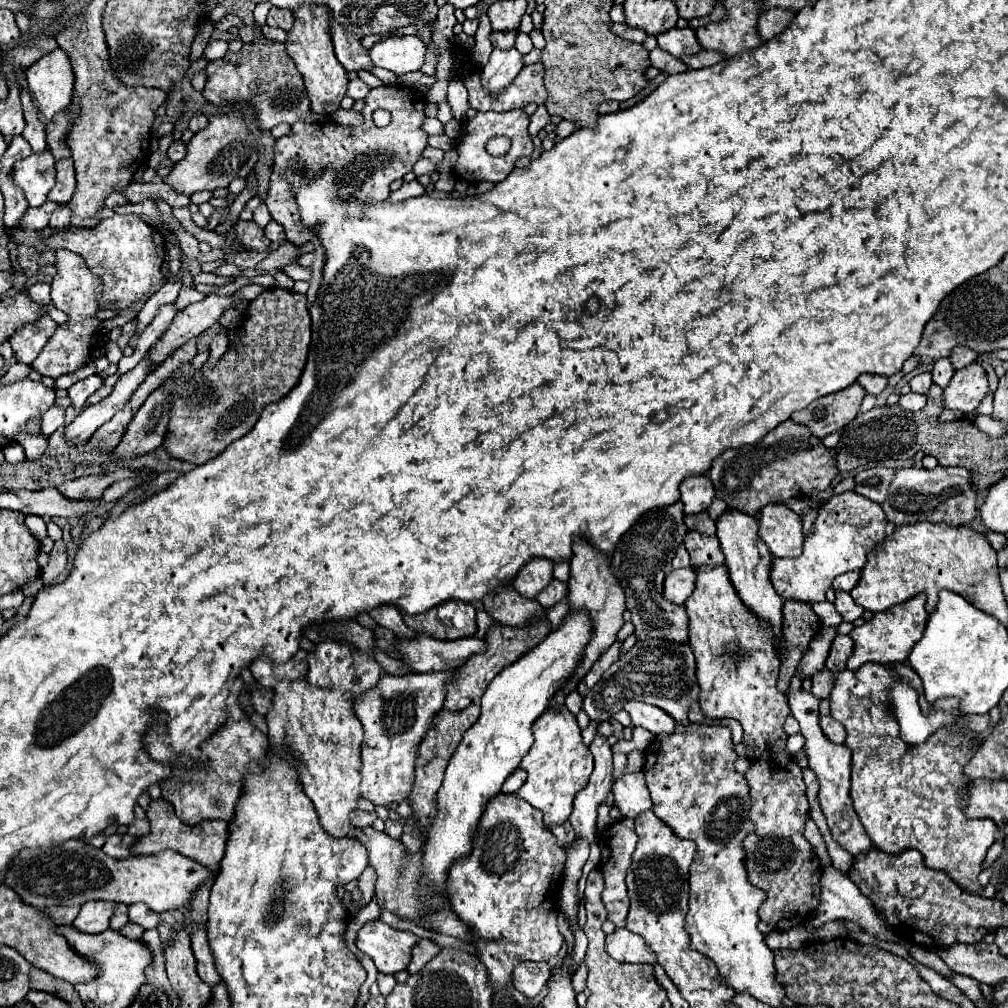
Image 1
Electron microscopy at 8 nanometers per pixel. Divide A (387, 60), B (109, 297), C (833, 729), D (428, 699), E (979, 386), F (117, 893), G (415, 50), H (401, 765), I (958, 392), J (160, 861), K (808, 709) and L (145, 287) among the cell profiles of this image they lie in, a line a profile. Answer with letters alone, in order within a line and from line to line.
A G
B L
C
D H
E I
F J
K

